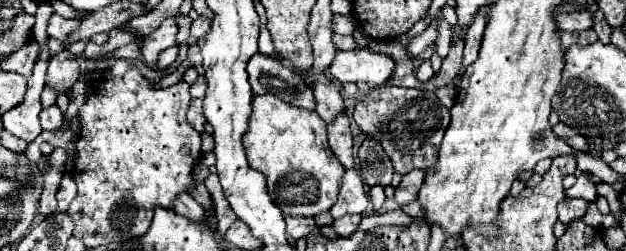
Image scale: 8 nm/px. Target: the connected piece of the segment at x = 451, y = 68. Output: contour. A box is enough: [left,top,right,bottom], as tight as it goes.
[415,38,463,91]

